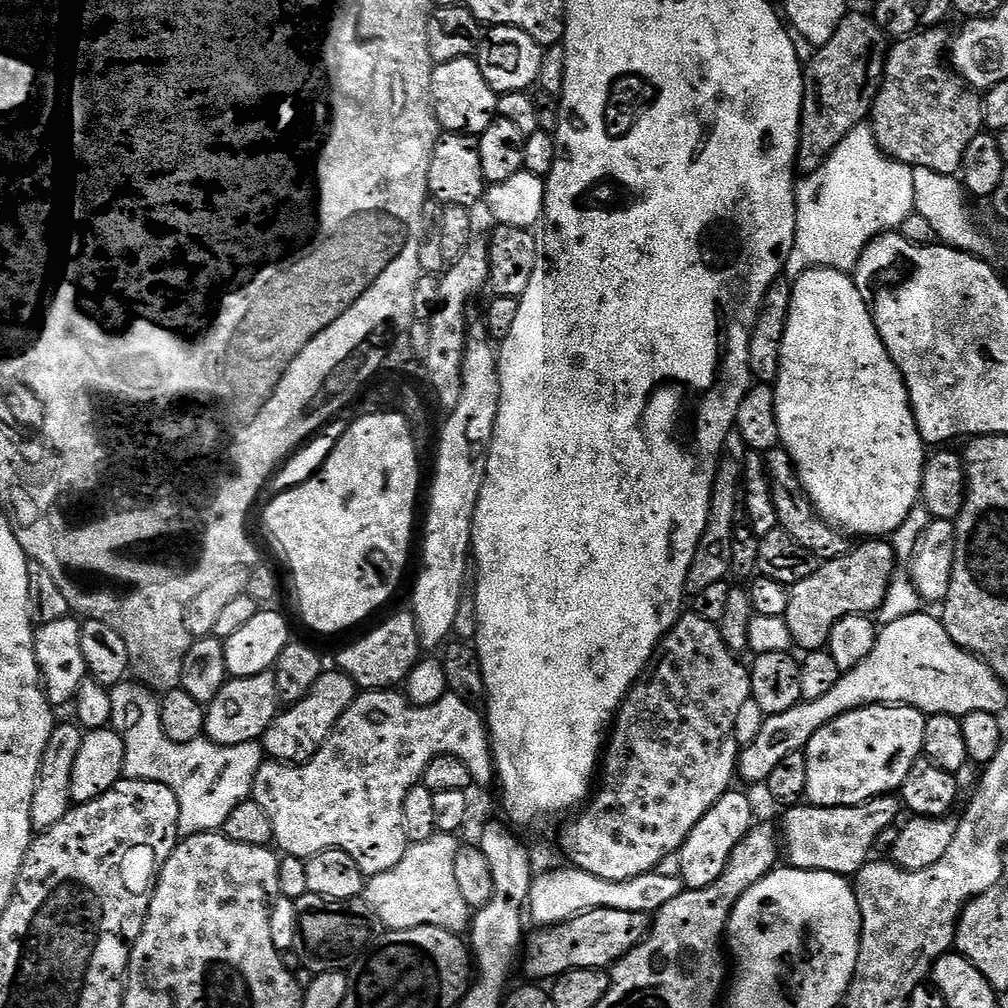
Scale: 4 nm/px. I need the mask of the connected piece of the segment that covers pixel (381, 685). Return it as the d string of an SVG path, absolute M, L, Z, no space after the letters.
M404 610L365 634L361 640L348 644L336 656L335 667L356 683L360 690L392 690L403 685L421 659L420 635L416 618Z

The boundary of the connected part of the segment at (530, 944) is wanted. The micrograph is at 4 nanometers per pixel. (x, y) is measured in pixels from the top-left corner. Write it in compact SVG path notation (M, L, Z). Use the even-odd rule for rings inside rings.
M610 908L590 909L572 920L562 921L552 927L537 927L536 933L527 937L522 948L522 968L532 982L551 981L557 976L579 968L611 969L631 948L638 946L647 936L650 916L644 912Z

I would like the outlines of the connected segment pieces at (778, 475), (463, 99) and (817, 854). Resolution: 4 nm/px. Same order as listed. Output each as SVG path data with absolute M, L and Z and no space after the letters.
M777 446L765 453L764 459L779 527L790 534L796 542L805 546L806 550L817 556L821 562L842 558L852 551L853 541L835 524L822 518L819 510L813 506L812 500L805 494L800 479L795 473L795 464L788 452L782 446Z
M465 58L436 64L432 70L432 101L436 117L445 133L460 133L463 136L479 137L497 119L496 93L482 78L482 70L475 59Z
M895 795L875 796L858 806L837 808L814 808L797 806L789 808L784 815L782 828L782 852L793 868L818 870L838 874L845 878L855 877L863 864L873 855L875 839L882 830L895 825L900 819L902 804Z

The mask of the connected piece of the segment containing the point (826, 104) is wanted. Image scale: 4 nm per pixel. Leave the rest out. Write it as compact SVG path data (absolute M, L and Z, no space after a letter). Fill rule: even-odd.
M850 12L829 42L814 52L814 58L805 67L803 114L796 153L797 171L801 175L816 173L845 137L871 115L884 81L889 47L889 37L875 19Z

